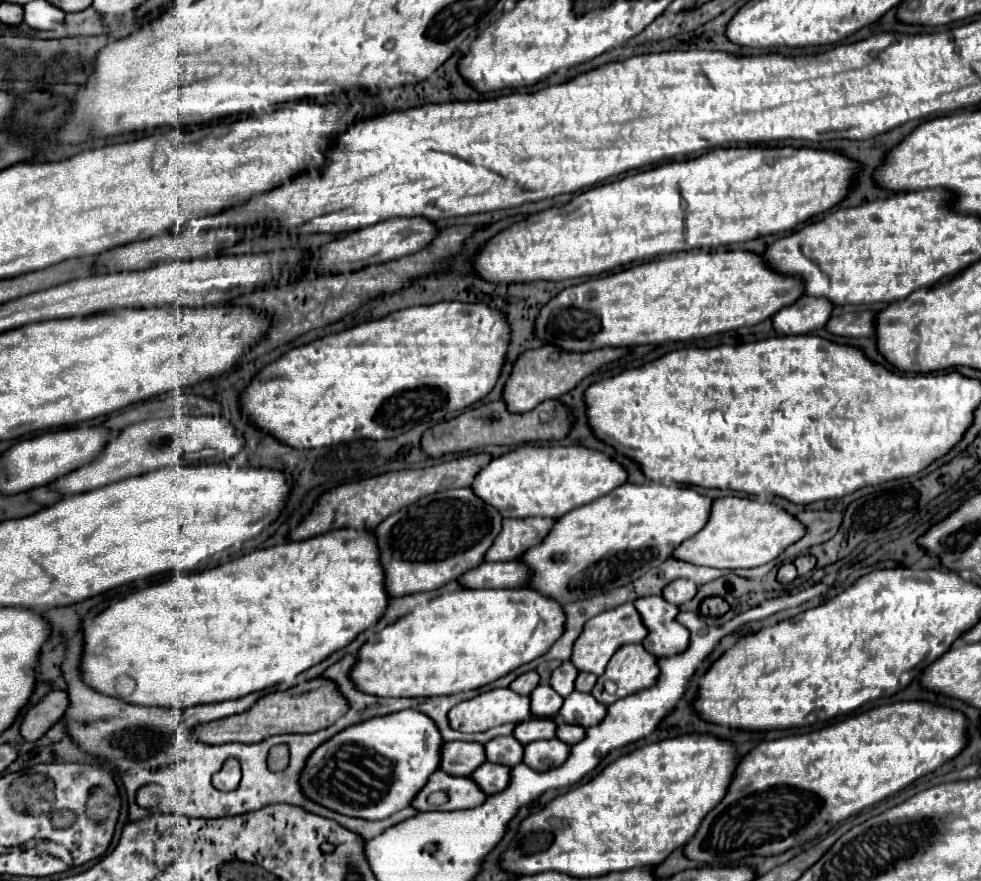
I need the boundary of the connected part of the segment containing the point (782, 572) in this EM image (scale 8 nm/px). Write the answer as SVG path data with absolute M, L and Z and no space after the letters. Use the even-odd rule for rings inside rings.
M785 563L779 569L779 573L777 573L777 581L779 583L791 583L795 577L797 577L797 571L795 571L795 565L793 563Z

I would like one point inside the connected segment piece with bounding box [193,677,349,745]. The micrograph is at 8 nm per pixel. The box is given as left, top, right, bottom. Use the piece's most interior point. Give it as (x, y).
(306, 709)

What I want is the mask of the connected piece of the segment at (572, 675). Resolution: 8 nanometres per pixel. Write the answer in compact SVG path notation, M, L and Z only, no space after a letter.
M565 661L561 667L557 667L557 669L551 673L549 685L551 685L561 697L567 697L567 695L573 691L573 687L575 687L577 675L579 675L577 667L575 667L571 661Z

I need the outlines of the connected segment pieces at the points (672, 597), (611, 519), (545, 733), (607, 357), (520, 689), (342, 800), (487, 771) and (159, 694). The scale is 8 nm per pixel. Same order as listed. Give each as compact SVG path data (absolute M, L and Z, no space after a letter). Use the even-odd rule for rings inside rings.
M675 579L671 581L665 589L663 589L663 599L667 599L673 605L683 605L687 601L691 601L697 593L697 585L691 583L689 579Z
M621 485L609 495L595 499L595 503L587 503L577 511L563 515L555 523L551 533L543 539L543 543L533 545L531 551L521 557L521 561L533 571L531 583L527 587L543 591L545 595L551 595L559 603L567 605L571 601L585 599L605 589L627 585L665 563L673 555L675 547L691 539L691 535L699 533L699 529L707 525L707 517L711 515L711 503L711 497L697 493L691 485Z
M529 719L529 721L519 723L515 727L513 735L523 745L527 745L527 743L539 741L539 739L553 739L555 731L557 731L557 723L551 719Z
M543 345L539 349L529 349L513 365L513 373L511 373L509 383L505 385L503 399L511 413L531 411L547 399L557 399L569 393L571 389L577 387L577 383L581 383L587 375L595 373L601 365L607 365L611 361L625 357L629 355L629 351L631 349L625 349L625 347L603 347L595 351L573 353L573 351L563 351L561 347L555 347L555 345Z
M527 671L527 673L519 675L509 687L511 687L513 691L517 691L519 695L531 695L531 691L533 691L537 685L539 685L539 675L537 675L537 671Z
M403 709L353 725L311 753L303 775L303 791L317 803L351 817L385 819L411 805L431 773L439 769L443 737L431 717Z
M483 763L471 777L479 787L483 787L487 795L495 795L509 787L511 767L503 767L497 763Z
M339 529L339 531L329 531L323 535L311 537L307 541L291 541L291 543L275 545L261 551L253 551L225 565L199 571L195 575L175 573L167 583L147 587L107 607L101 615L93 619L89 627L85 627L85 649L83 649L83 661L81 661L83 681L105 695L119 697L135 705L155 705L155 707L169 705L169 707L185 709L185 707L201 705L201 703L239 699L243 695L263 691L267 687L289 681L291 677L297 677L309 667L321 663L331 653L347 647L351 641L355 641L357 635L373 627L383 617L383 611L387 611L389 601L391 597L387 595L387 591L383 591L383 567L379 567L379 547L375 547L375 535L371 535L369 529Z

